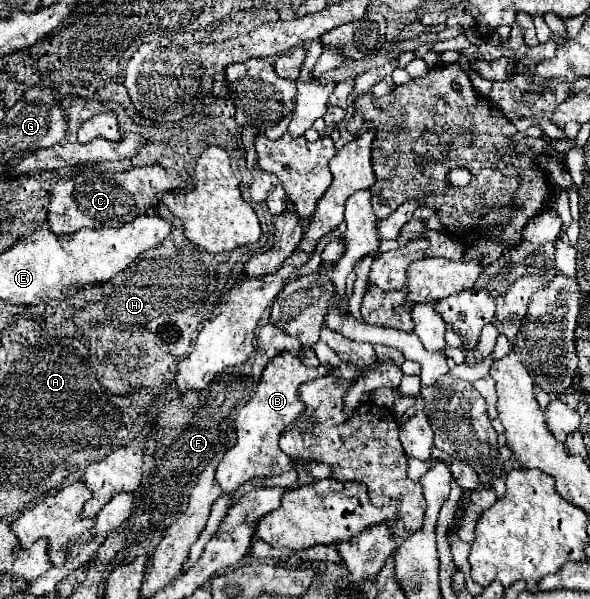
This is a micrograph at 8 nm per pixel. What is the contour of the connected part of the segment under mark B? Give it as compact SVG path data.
M291 352L277 354L263 370L252 399L237 411L237 444L227 450L215 470L215 482L225 496L231 496L239 486L255 476L279 476L291 468L291 458L279 448L279 436L287 432L303 414L299 386L317 378L317 368L305 366Z

